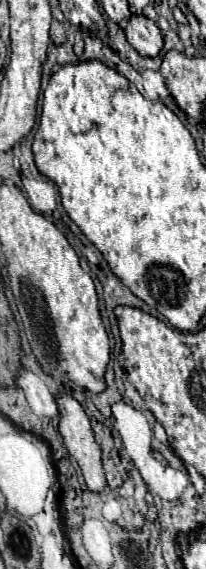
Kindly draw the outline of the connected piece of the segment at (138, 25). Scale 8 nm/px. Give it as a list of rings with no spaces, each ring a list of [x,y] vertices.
[[[130,16],[126,26],[128,42],[138,50],[142,56],[158,56],[164,48],[164,38],[156,22],[148,20],[146,16]]]

